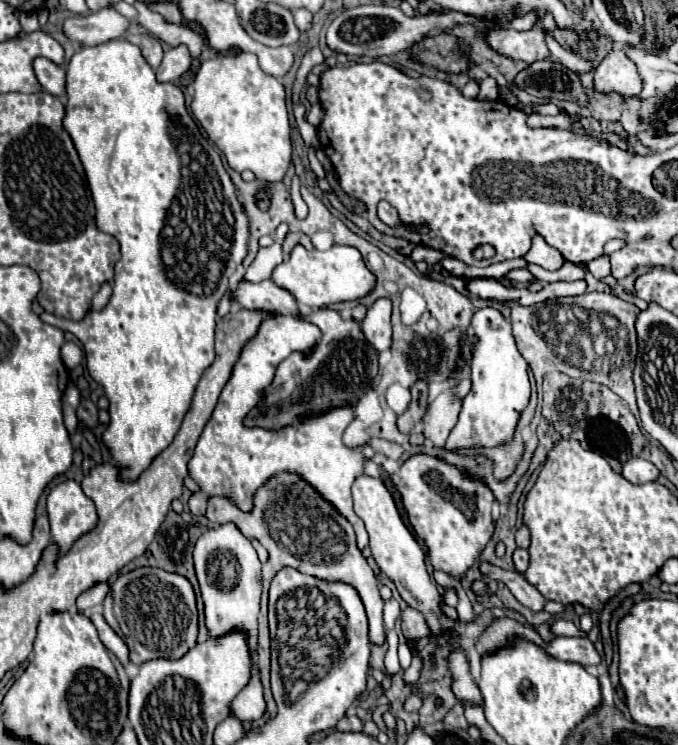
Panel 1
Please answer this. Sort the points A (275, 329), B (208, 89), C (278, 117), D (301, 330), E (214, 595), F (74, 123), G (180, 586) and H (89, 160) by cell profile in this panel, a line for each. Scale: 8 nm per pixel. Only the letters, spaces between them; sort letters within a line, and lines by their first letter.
A D
B C
E
F H
G

